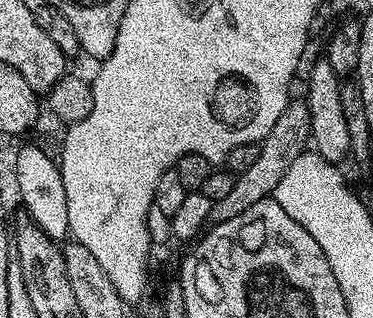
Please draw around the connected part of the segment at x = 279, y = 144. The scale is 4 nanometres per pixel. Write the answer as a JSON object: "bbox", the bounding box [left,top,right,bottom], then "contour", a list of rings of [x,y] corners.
{"bbox":[211,103,311,224],"contour":[[[288,103],[285,111],[280,116],[274,117],[269,134],[259,144],[257,162],[253,162],[253,166],[249,166],[249,170],[235,176],[233,190],[229,190],[226,198],[212,203],[211,220],[215,224],[220,224],[229,218],[237,218],[237,214],[249,210],[249,206],[254,206],[256,202],[268,199],[274,193],[277,182],[281,182],[281,178],[285,178],[285,170],[289,170],[289,166],[295,159],[303,155],[308,147],[310,135],[311,115],[306,103]]]}

